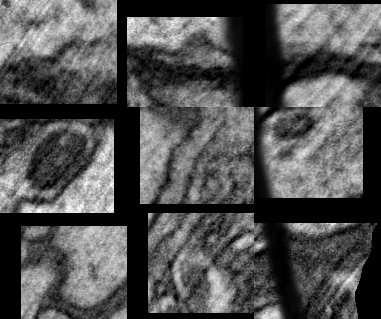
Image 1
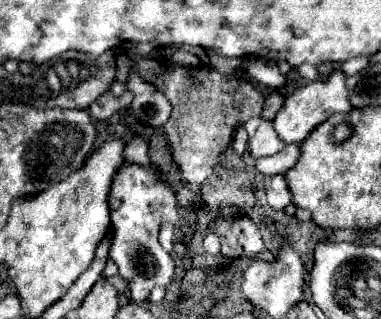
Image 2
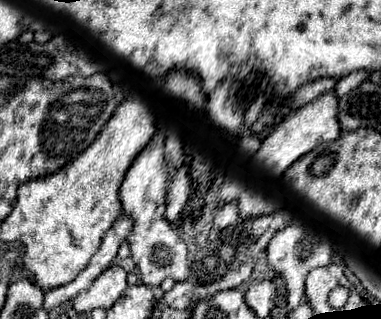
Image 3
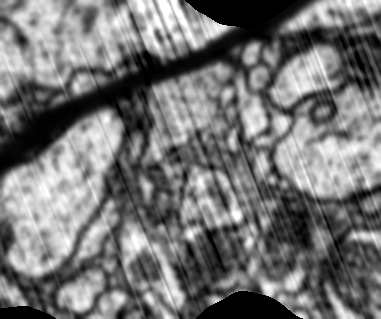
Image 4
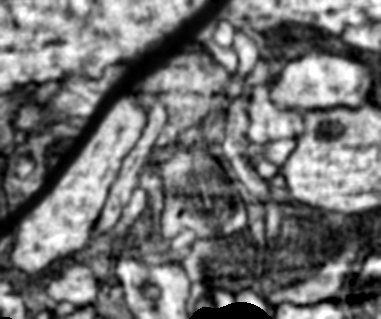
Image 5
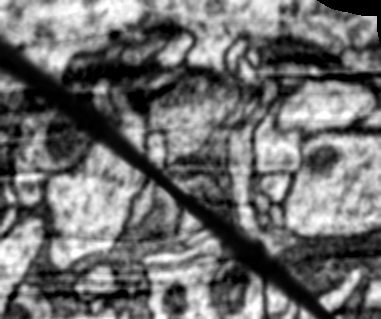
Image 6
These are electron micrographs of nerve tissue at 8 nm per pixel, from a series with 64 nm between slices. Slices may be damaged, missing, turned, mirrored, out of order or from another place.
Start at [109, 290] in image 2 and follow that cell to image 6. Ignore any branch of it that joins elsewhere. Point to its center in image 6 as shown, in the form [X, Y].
[101, 280]

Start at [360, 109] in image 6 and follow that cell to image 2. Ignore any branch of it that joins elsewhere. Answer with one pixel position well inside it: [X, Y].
[304, 111]

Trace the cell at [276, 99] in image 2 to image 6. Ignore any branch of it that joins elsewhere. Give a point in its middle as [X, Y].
[270, 92]

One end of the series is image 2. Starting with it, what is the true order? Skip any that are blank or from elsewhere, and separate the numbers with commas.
2, 3, 4, 1, 5, 6

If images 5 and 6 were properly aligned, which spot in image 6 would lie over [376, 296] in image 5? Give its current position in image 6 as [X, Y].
[374, 312]

